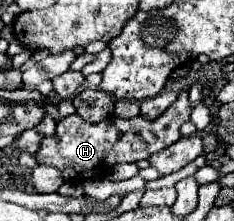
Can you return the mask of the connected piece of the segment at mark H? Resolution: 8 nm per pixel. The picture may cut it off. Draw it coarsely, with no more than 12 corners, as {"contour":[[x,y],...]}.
{"contour":[[188,91],[158,119],[56,123],[36,161],[98,179],[180,139]]}

